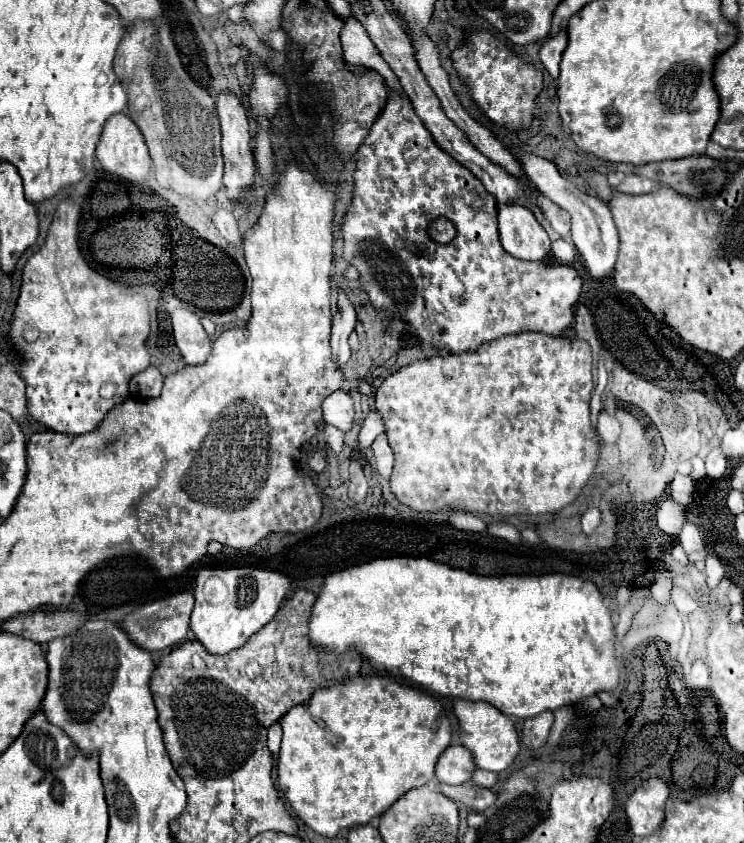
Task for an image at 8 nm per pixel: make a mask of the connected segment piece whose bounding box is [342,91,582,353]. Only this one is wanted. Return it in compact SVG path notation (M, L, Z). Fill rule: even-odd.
M390 91L388 105L358 147L352 201L344 215L342 237L342 257L348 265L358 269L358 281L368 293L372 307L398 315L420 341L436 349L468 353L498 337L522 331L540 331L558 337L574 321L572 307L582 291L576 269L570 265L520 261L502 249L496 199L482 187L482 181L478 181L472 171L466 171L466 167L434 143L404 93ZM440 217L446 217L456 227L456 239L448 245L440 245L428 235L430 223Z

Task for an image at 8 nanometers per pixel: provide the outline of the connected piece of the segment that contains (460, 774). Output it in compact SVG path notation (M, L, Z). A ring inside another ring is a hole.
M450 745L436 763L436 779L446 785L460 785L470 781L476 765L472 763L472 755L462 745Z

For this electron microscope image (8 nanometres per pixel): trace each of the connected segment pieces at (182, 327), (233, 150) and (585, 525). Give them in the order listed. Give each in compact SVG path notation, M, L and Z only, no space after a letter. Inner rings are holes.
M172 315L172 327L174 327L174 341L176 347L180 349L184 361L188 365L198 365L204 363L212 341L208 339L206 331L202 325L198 325L200 319L196 317L178 317Z
M222 91L216 97L216 109L218 109L218 119L222 127L222 155L224 155L224 187L228 191L230 199L240 199L242 191L254 183L254 159L252 159L252 137L248 129L248 115L246 107L242 105L240 97Z
M594 507L588 509L588 511L582 515L582 529L584 529L584 533L586 533L586 535L592 535L592 533L598 529L600 521L602 521L600 511L594 509Z

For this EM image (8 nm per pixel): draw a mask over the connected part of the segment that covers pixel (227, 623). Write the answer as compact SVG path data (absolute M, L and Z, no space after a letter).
M244 565L244 567L202 567L196 575L196 583L194 583L194 609L192 609L192 617L190 617L190 627L196 635L196 639L212 653L212 655L224 655L230 653L238 647L242 647L246 643L246 639L250 635L254 635L258 629L262 629L278 611L282 599L286 597L286 593L292 587L292 579L288 575L280 575L280 571L270 571L270 569L262 569L262 567L252 567L252 565Z

